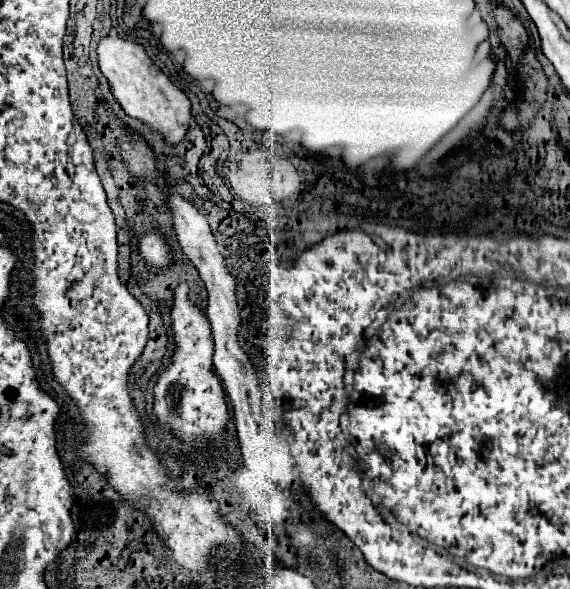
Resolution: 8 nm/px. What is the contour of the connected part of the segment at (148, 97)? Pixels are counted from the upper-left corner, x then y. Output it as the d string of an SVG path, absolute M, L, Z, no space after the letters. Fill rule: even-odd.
M111 32L101 38L97 46L97 60L99 60L99 70L109 82L111 94L121 104L127 116L139 118L151 128L159 130L165 136L167 144L177 144L185 138L187 124L191 120L191 102L149 60L145 48L139 42L131 42L127 38L121 38L117 32Z

